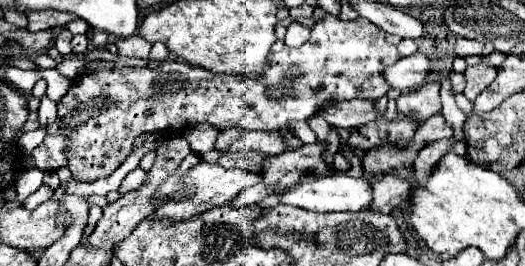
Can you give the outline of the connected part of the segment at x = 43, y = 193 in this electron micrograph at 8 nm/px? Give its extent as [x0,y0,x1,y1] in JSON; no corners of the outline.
[22,184,54,211]

